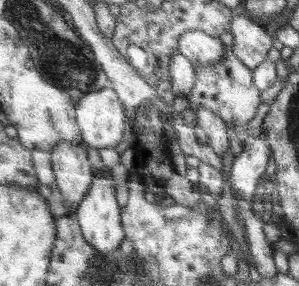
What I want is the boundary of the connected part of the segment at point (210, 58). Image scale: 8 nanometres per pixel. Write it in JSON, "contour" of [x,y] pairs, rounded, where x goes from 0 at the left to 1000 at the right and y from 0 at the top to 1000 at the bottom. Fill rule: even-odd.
{"contour":[[[642,105],[605,136],[605,182],[642,213],[656,241],[729,224],[763,175],[729,129],[709,129],[676,105]]]}

